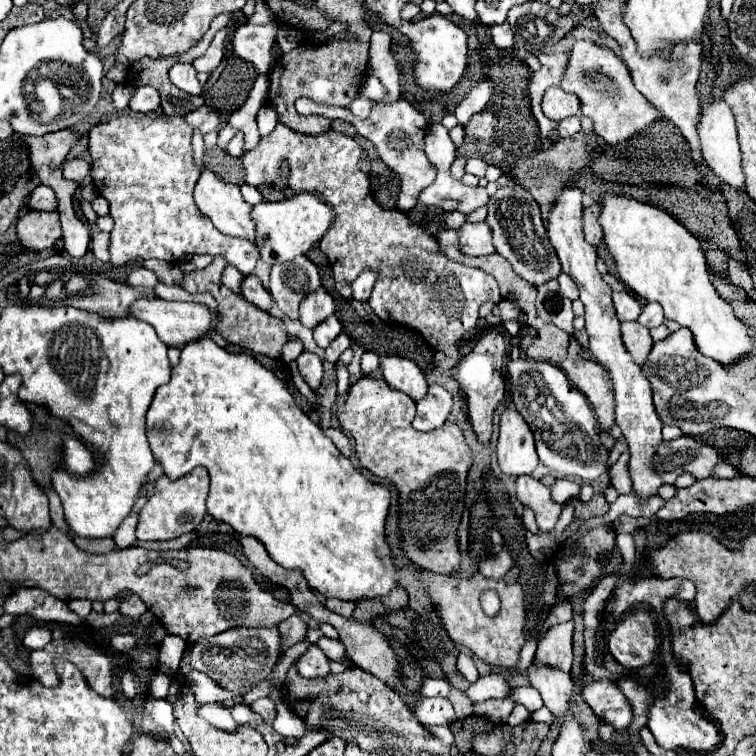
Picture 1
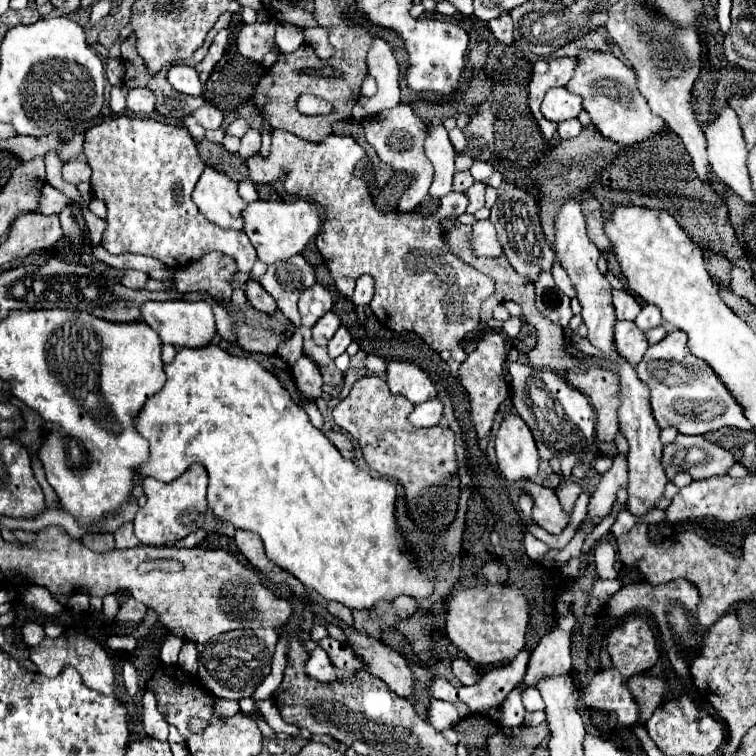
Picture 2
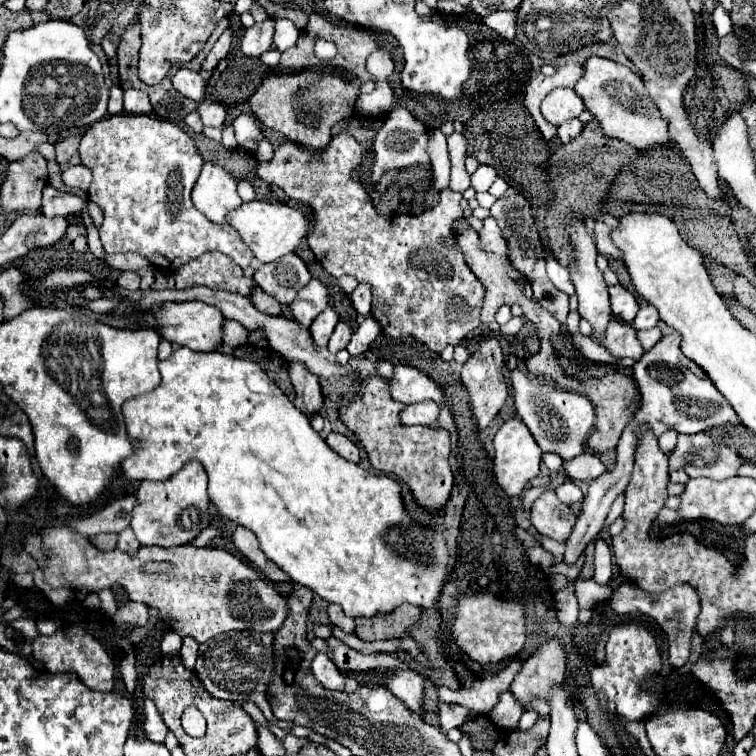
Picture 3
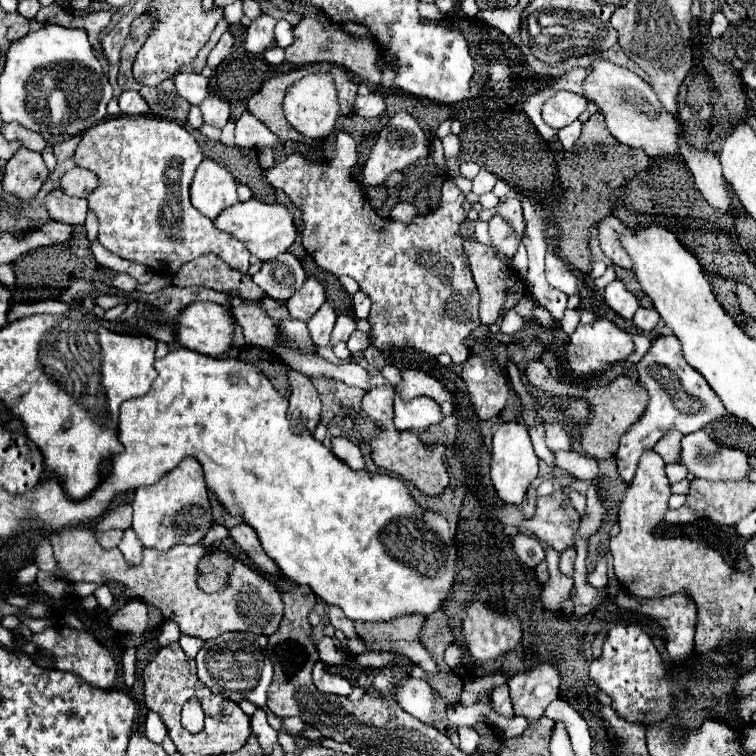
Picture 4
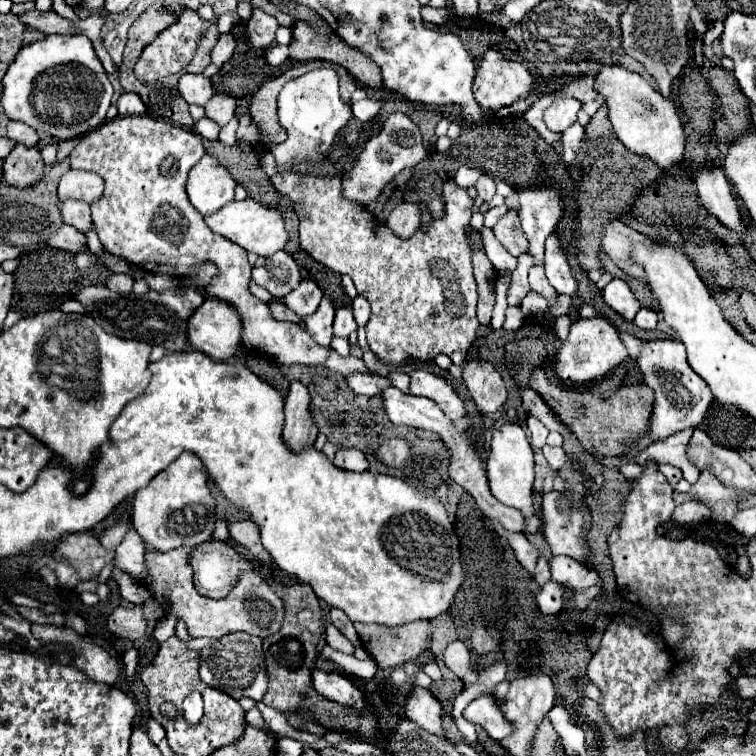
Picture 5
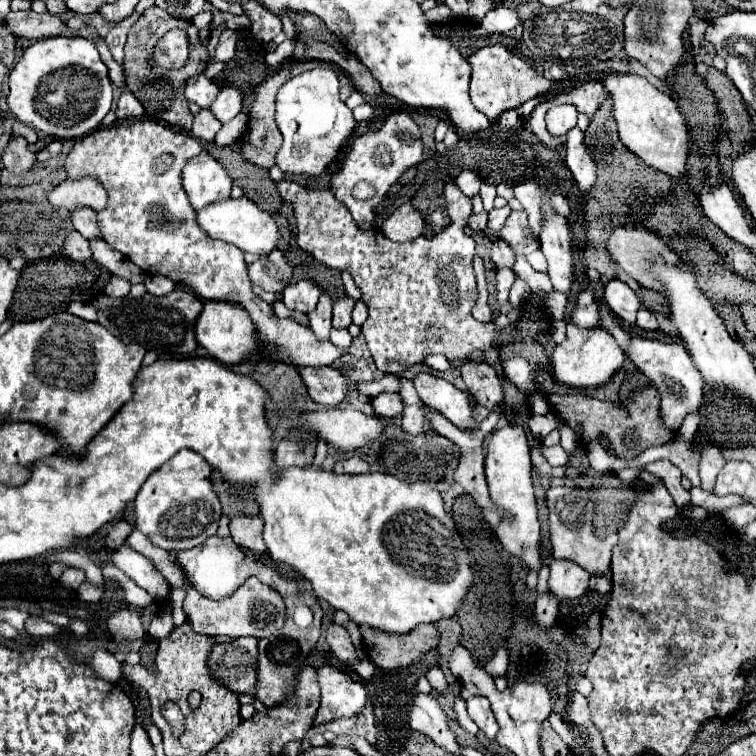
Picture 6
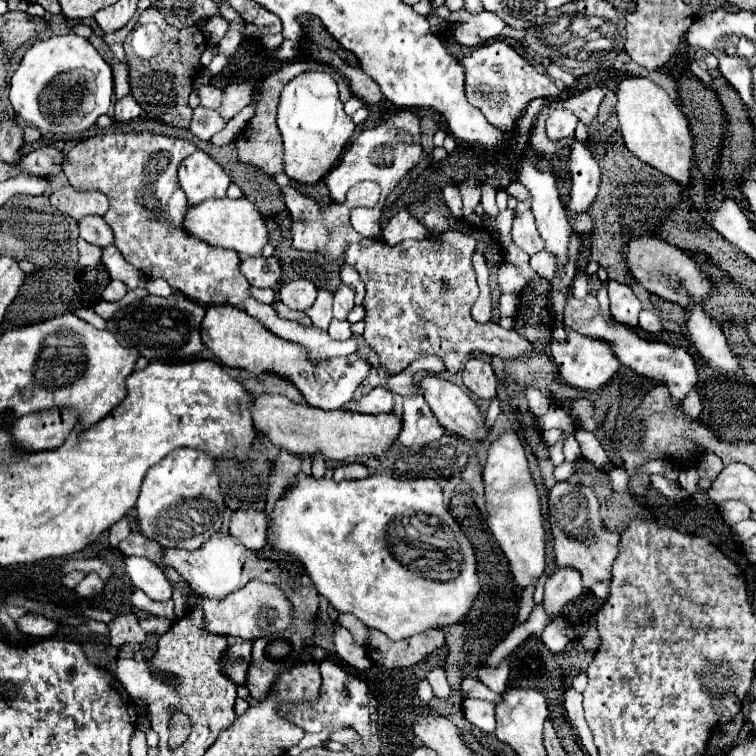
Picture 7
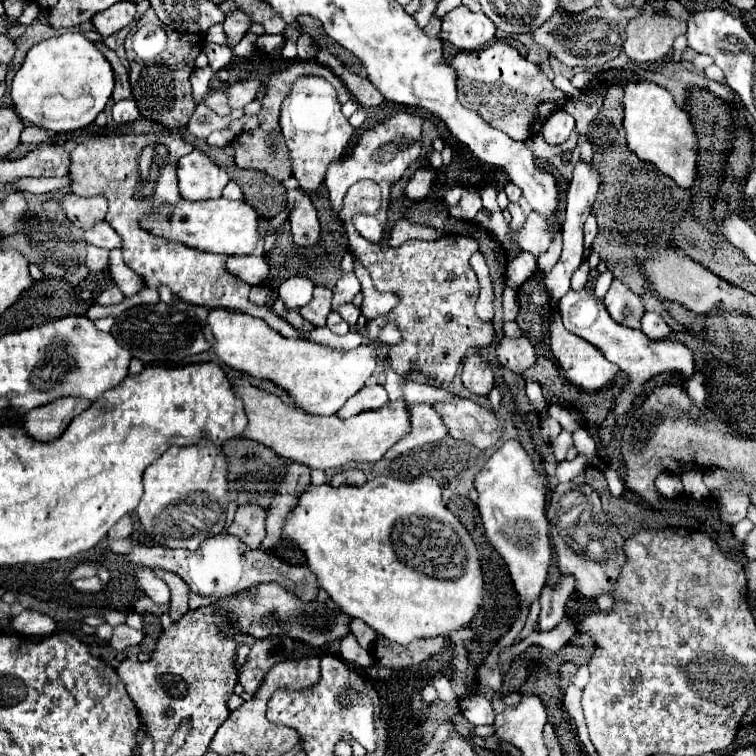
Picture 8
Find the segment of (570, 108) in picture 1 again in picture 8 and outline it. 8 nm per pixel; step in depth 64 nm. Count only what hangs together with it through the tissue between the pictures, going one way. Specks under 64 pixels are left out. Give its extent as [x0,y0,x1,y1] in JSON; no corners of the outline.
[542,110,574,146]

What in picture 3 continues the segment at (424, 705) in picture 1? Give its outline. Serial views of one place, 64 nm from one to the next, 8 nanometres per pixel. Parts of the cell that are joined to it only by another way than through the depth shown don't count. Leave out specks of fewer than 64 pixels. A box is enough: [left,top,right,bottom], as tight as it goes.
[440,704,472,732]

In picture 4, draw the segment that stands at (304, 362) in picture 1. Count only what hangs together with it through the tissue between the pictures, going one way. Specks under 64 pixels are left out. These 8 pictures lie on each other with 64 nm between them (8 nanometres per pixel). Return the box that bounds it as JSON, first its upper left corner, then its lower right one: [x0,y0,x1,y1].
[288,370,322,432]

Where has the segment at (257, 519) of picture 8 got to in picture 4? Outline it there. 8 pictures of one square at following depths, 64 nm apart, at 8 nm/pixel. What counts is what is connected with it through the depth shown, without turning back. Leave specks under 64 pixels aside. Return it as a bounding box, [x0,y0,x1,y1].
[230,522,278,576]

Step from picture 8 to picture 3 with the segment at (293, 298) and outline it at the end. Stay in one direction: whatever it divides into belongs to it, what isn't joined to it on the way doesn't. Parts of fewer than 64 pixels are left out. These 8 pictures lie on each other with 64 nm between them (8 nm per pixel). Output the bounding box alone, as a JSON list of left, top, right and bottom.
[290,280,328,326]

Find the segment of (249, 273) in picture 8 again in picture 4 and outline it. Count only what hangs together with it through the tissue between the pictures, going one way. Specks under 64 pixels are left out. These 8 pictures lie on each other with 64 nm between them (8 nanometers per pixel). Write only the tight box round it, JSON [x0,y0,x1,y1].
[252,252,306,302]

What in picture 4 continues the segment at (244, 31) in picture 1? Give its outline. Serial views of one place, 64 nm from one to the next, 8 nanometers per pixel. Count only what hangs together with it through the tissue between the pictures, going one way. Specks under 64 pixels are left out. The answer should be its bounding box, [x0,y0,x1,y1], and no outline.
[246,14,276,54]

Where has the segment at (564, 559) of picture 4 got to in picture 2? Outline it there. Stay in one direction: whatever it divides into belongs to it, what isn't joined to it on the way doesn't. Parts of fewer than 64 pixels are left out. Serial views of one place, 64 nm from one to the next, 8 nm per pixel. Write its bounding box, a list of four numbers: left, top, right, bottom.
[576,330,754,530]

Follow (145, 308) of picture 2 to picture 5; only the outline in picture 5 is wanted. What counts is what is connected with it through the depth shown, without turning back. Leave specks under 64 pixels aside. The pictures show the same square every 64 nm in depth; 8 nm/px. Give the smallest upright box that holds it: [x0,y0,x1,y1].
[188,298,242,362]

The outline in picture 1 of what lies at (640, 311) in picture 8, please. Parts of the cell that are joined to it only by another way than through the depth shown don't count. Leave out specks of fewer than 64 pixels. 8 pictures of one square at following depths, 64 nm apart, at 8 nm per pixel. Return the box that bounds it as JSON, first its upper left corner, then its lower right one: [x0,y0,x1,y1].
[614,290,640,322]

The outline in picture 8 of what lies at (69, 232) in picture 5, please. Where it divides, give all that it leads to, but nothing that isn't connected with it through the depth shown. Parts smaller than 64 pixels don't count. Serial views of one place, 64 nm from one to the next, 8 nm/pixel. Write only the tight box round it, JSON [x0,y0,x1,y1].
[86,244,110,270]

